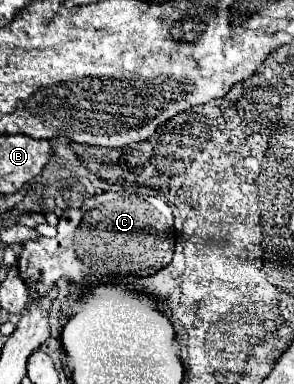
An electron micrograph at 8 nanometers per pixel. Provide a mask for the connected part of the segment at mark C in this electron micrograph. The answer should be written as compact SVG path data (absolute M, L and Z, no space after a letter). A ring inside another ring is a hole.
M114 190L100 192L94 198L88 198L78 210L68 208L62 212L56 240L44 236L28 240L22 246L22 254L18 258L18 272L26 286L38 296L46 296L60 278L80 282L86 274L124 274L122 268L128 266L136 268L136 274L140 276L154 274L164 268L174 256L176 240L172 224L172 208L162 198ZM80 218L84 218L88 234L84 234L84 240L74 240L76 226L82 226ZM72 226L74 238L70 238Z

